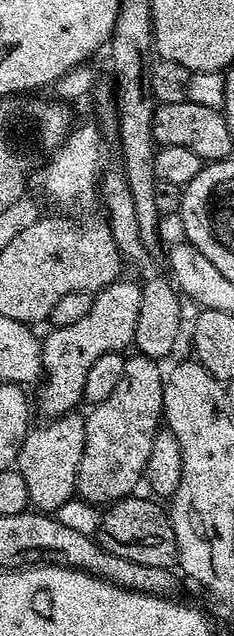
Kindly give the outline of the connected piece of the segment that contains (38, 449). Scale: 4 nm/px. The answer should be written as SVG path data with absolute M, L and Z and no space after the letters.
M71 412L43 423L43 426L35 425L26 433L24 444L20 444L16 469L20 476L24 476L30 506L38 512L57 512L64 503L75 497L78 489L78 469L80 456L84 456L86 420L81 413Z

